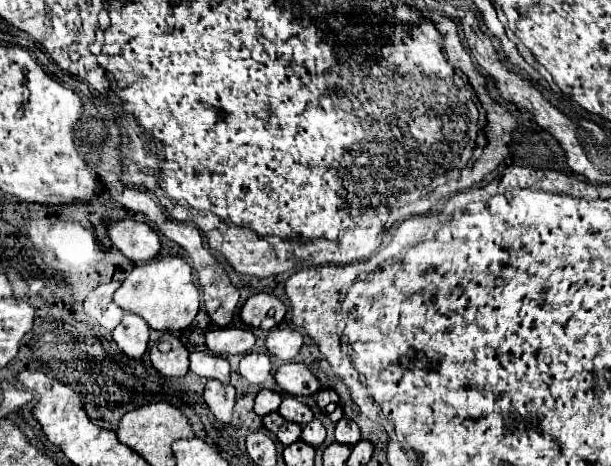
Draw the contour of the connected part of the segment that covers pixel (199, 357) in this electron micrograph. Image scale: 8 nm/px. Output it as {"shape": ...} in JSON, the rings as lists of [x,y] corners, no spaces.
{"shape":[[[192,352],[190,354],[190,370],[204,378],[216,378],[224,384],[230,382],[230,364],[226,358],[210,354],[210,352]]]}

